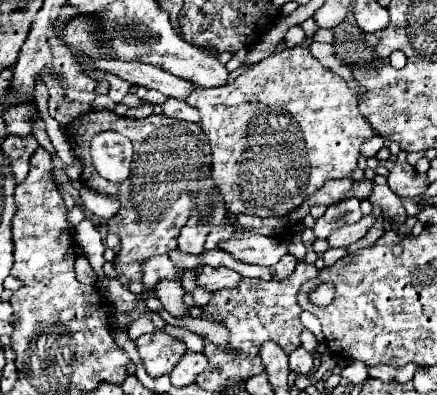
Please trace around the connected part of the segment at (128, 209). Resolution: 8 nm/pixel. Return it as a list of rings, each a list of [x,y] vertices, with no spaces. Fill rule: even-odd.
[[[91,111],[85,117],[73,121],[71,127],[67,127],[67,137],[71,141],[71,147],[73,147],[75,155],[85,165],[83,185],[91,187],[99,193],[107,193],[107,197],[115,197],[121,203],[119,213],[113,217],[113,221],[107,221],[107,227],[109,227],[109,231],[113,231],[121,237],[121,251],[113,259],[115,273],[117,273],[115,279],[123,287],[129,287],[133,281],[139,281],[143,277],[143,261],[147,261],[147,257],[163,255],[163,253],[169,253],[169,251],[177,249],[179,229],[187,223],[187,217],[191,215],[191,209],[195,207],[195,197],[199,193],[199,183],[205,181],[211,175],[211,145],[207,143],[207,137],[205,137],[201,125],[197,125],[197,123],[171,119],[167,115],[149,115],[145,119],[127,119],[127,117],[115,115],[111,111]],[[109,129],[125,135],[127,139],[131,139],[131,143],[135,147],[135,155],[133,155],[133,163],[131,163],[131,175],[121,183],[111,183],[111,181],[103,179],[91,163],[91,153],[89,153],[91,139],[97,133],[109,131]]]

